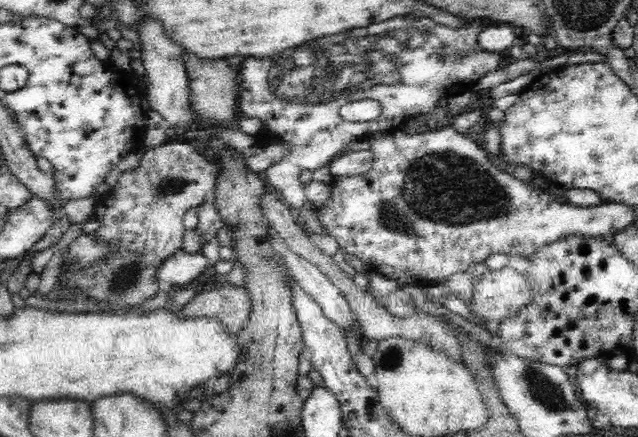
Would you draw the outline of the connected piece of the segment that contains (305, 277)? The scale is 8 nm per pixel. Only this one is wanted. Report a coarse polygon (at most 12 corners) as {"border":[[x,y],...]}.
{"border":[[270,238],[296,281],[342,331],[355,314],[341,290],[313,263]]}

